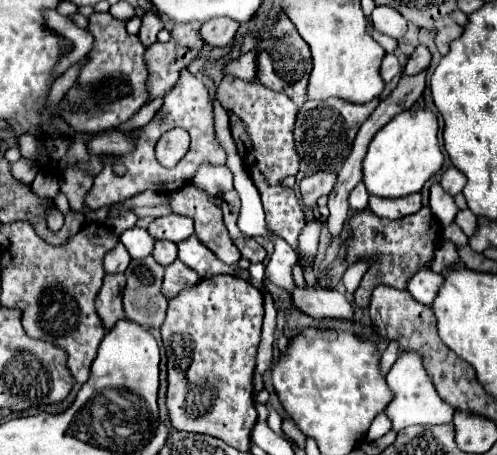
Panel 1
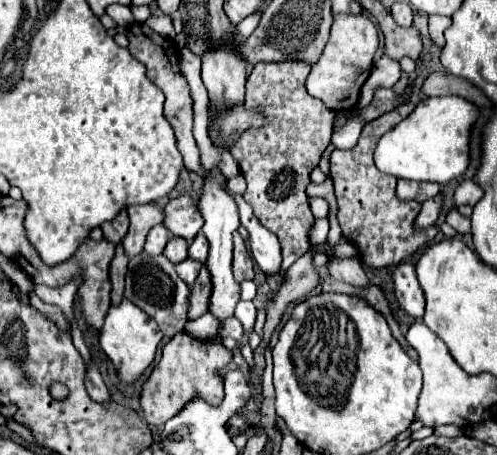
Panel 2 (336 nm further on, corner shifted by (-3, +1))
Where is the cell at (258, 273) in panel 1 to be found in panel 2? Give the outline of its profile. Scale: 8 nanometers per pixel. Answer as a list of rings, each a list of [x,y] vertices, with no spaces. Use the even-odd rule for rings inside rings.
[[[244,280],[240,283],[241,295],[243,301],[252,301],[257,293],[257,286],[253,280]]]

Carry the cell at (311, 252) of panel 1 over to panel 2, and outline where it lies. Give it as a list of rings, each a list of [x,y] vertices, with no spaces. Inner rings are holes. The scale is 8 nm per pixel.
[[[399,105],[373,123],[367,123],[353,149],[337,149],[331,153],[331,177],[339,203],[337,219],[343,229],[343,237],[359,245],[359,259],[367,267],[395,267],[433,241],[437,233],[435,227],[427,231],[413,231],[413,219],[417,217],[421,205],[417,201],[399,201],[395,197],[395,177],[381,173],[373,163],[373,149],[379,137],[403,121],[413,109],[415,105]]]

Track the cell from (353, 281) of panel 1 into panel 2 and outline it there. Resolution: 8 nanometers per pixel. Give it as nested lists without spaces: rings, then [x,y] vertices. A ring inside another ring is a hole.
[[[437,195],[437,197],[433,197],[433,199],[427,199],[427,201],[421,205],[421,211],[419,211],[413,227],[421,231],[421,229],[427,229],[427,227],[435,225],[435,221],[437,221],[437,217],[439,217],[439,211],[441,211],[441,197]]]

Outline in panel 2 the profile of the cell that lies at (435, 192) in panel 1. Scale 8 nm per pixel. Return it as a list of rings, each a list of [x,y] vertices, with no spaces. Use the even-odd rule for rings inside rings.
[[[449,209],[447,213],[447,223],[457,231],[457,233],[467,233],[471,229],[471,221],[463,217],[457,209]]]

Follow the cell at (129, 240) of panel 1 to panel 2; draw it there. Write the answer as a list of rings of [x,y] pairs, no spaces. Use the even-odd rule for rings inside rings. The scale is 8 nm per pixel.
[[[155,225],[155,227],[149,231],[149,235],[147,235],[145,251],[147,251],[149,255],[159,255],[159,253],[165,249],[167,241],[169,241],[169,231],[165,229],[165,225]]]

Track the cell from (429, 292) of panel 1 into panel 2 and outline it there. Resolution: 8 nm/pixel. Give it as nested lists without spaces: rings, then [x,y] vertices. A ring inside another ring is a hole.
[[[401,263],[393,271],[395,297],[399,305],[413,317],[423,317],[423,289],[415,279],[415,267],[411,263]]]

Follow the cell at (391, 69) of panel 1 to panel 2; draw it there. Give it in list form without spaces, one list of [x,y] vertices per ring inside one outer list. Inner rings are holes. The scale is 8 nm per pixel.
[[[383,55],[381,59],[377,59],[375,65],[373,65],[373,71],[369,75],[369,79],[365,81],[365,85],[361,89],[361,97],[359,97],[357,107],[365,107],[373,99],[373,95],[375,95],[377,89],[381,89],[381,87],[393,87],[397,83],[399,75],[401,75],[401,67],[399,67],[397,61],[393,61],[387,55]]]

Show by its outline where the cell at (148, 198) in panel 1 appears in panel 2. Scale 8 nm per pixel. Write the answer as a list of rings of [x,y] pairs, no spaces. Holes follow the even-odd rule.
[[[207,267],[201,269],[195,285],[191,287],[191,297],[189,297],[189,319],[197,319],[203,313],[207,313],[209,307],[209,295],[211,295],[211,275]]]

